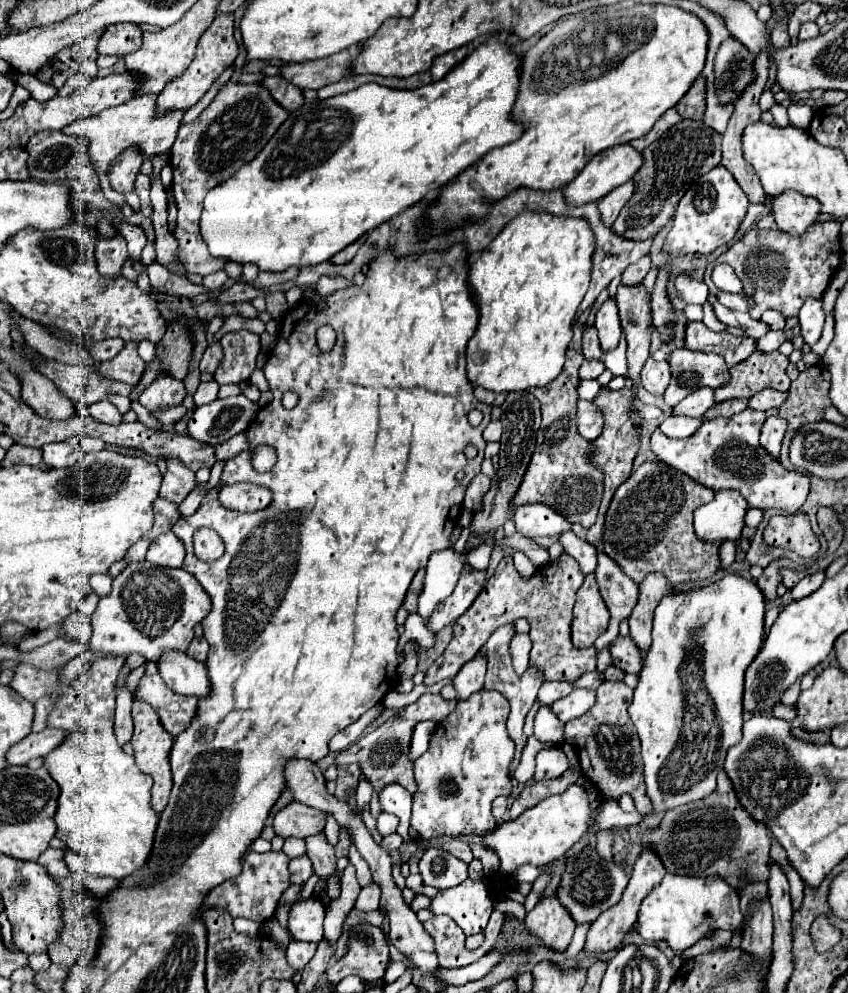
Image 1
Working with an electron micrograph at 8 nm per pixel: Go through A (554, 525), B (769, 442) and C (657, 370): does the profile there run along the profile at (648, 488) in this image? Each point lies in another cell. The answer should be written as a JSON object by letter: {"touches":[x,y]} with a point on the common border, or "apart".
{"A":"apart","B":"apart","C":"apart"}

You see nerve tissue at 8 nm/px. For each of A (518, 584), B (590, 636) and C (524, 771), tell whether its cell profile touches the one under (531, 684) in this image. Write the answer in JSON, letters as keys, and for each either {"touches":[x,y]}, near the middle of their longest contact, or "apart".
{"A":{"touches":[492,632]},"B":"apart","C":{"touches":[520,755]}}

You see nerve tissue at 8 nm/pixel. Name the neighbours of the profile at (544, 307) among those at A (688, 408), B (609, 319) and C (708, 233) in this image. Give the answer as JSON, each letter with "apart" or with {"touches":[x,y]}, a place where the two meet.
{"A":"apart","B":"apart","C":"apart"}

